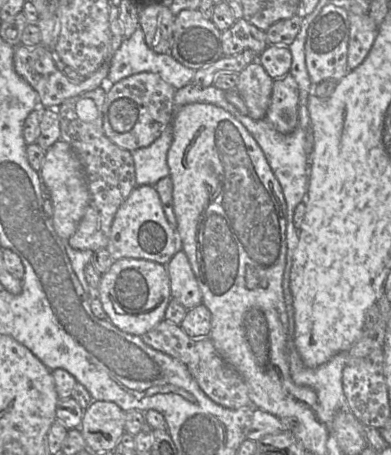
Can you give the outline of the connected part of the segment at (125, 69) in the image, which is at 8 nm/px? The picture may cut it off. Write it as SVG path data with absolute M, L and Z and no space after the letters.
M138 26L112 56L109 73L100 87L108 93L115 83L141 72L157 73L178 90L192 81L196 70L182 65L171 54L151 50L145 42L142 28Z

